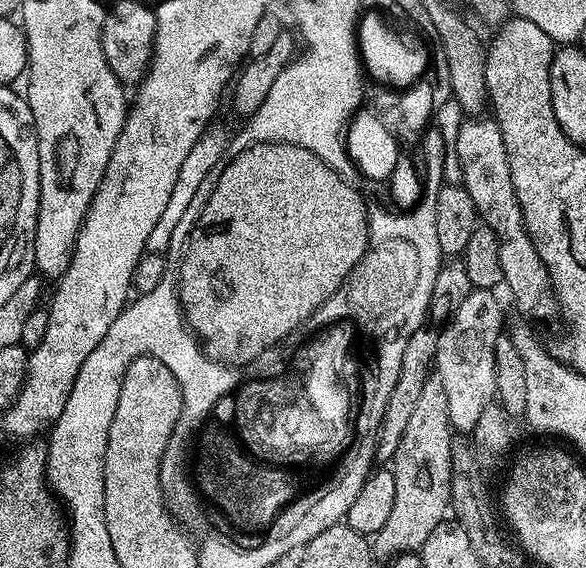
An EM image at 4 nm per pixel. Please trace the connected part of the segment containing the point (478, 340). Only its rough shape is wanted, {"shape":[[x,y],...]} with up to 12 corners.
{"shape":[[471,288],[438,333],[451,426],[496,401],[497,292]]}

